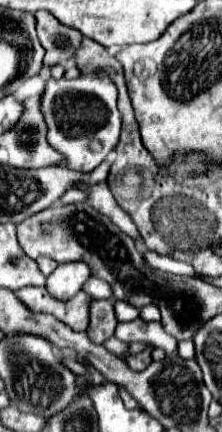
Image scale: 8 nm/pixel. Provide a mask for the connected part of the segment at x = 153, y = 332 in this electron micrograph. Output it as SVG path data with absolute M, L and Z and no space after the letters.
M134 320L134 322L124 322L116 326L116 338L122 342L148 342L156 348L162 348L166 354L174 352L178 342L172 336L166 336L164 328L160 322L144 322L144 320Z

